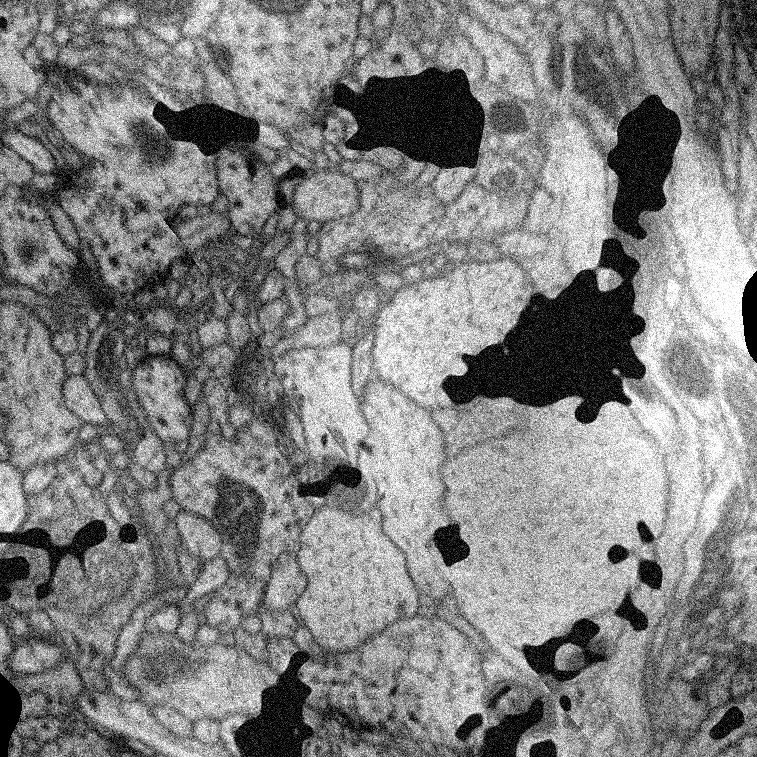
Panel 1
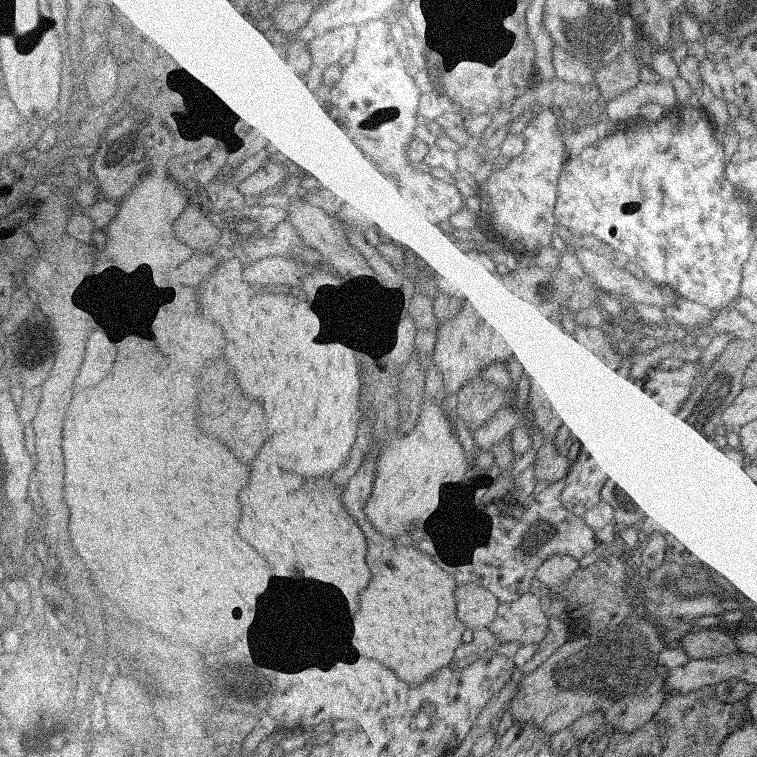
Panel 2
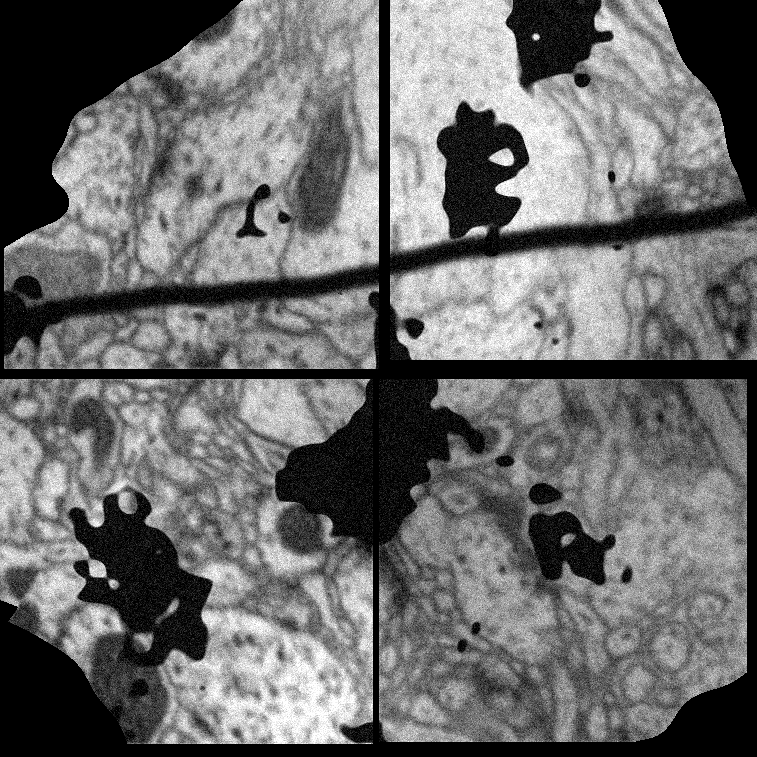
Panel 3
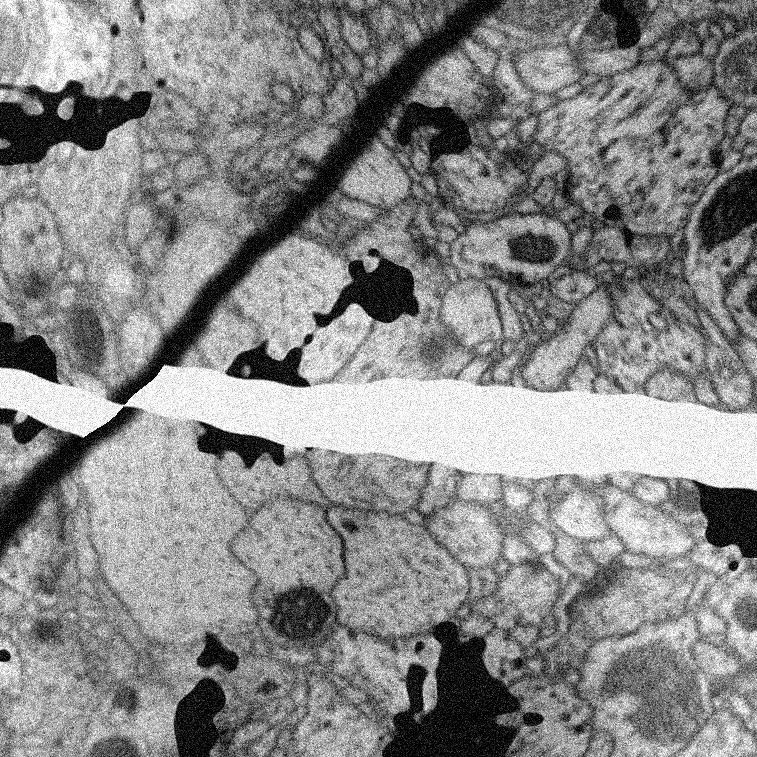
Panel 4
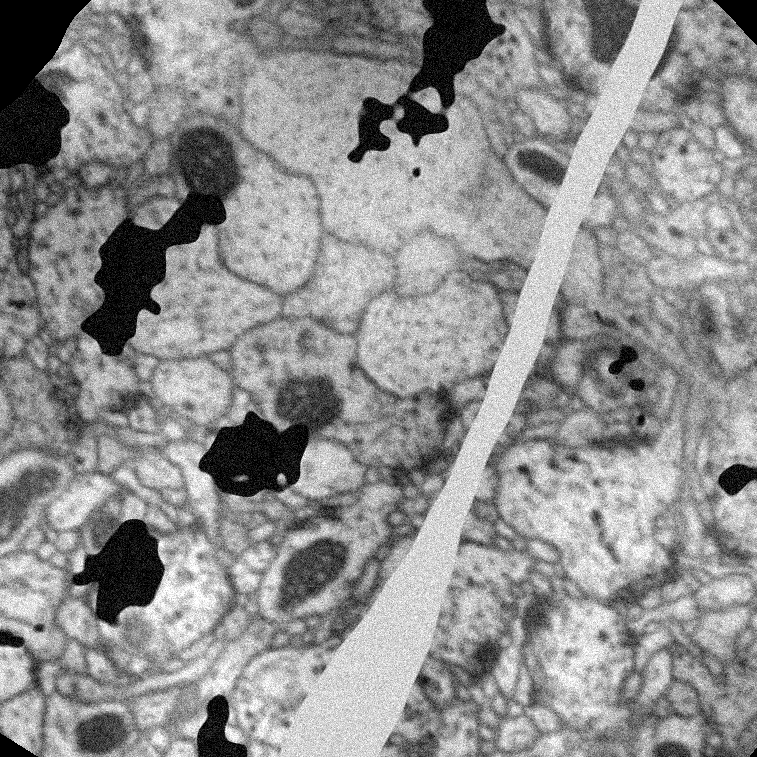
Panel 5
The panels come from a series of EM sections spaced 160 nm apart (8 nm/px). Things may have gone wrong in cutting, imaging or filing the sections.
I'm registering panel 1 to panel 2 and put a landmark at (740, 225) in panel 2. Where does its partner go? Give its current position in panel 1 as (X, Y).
(67, 206)

